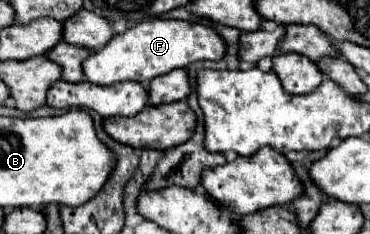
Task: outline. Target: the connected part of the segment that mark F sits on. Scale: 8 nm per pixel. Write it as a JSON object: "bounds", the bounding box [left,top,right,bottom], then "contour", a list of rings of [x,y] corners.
{"bounds":[84,19,226,81],"contour":[[[148,19],[136,27],[120,33],[104,49],[96,51],[84,61],[86,79],[116,79],[120,81],[152,81],[178,67],[188,67],[200,59],[222,59],[226,55],[226,43],[208,25],[178,21],[178,19]]]}

